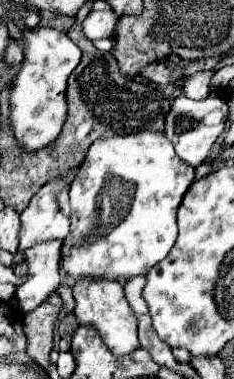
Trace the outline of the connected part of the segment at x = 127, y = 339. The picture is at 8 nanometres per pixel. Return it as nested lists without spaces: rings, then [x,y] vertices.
[[[81,277],[73,285],[73,299],[75,299],[75,317],[79,325],[93,325],[101,333],[103,341],[115,355],[131,353],[135,347],[139,347],[137,341],[137,317],[133,309],[129,307],[123,285],[115,279],[93,279],[93,277]]]

